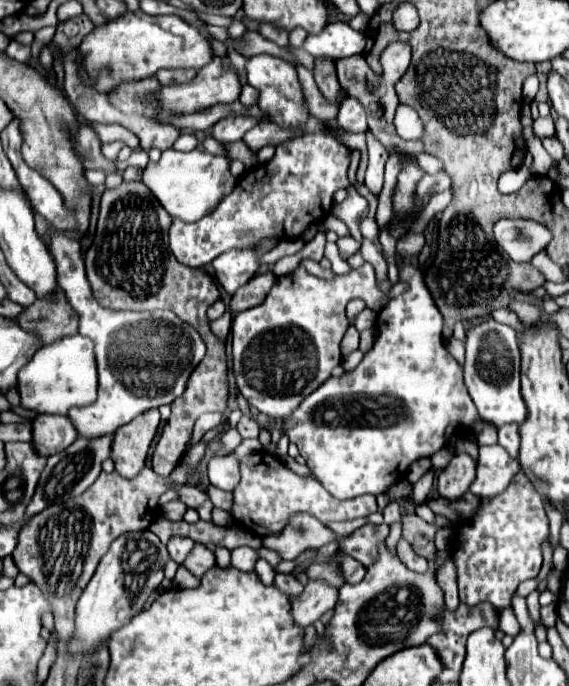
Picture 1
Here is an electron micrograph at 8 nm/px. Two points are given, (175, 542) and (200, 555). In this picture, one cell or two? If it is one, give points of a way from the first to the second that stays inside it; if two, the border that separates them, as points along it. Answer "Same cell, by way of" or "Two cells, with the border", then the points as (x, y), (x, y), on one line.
Two cells, with the border (183, 564), (185, 557), (187, 557), (188, 554), (190, 554), (191, 549), (195, 546), (196, 542)

